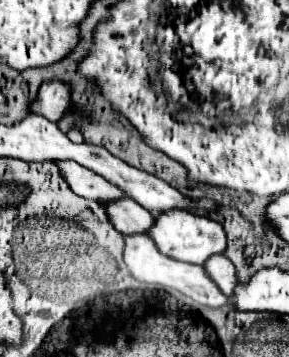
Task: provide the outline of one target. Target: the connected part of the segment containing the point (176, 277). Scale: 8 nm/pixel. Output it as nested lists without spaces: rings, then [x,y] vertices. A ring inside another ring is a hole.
[[[123,234],[123,260],[125,260],[125,266],[129,268],[131,276],[139,282],[147,282],[147,284],[161,284],[161,286],[169,286],[169,288],[175,288],[179,292],[183,292],[185,296],[193,298],[195,302],[199,304],[205,304],[205,306],[211,306],[211,308],[219,308],[227,302],[227,298],[219,292],[219,288],[215,286],[213,280],[209,280],[203,272],[201,266],[197,264],[187,264],[187,262],[179,262],[179,260],[173,260],[169,256],[163,256],[153,240],[145,234]]]

